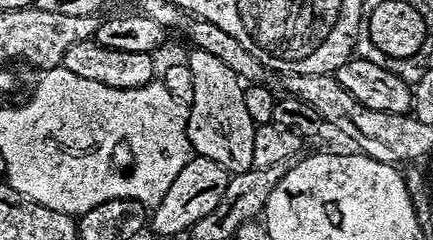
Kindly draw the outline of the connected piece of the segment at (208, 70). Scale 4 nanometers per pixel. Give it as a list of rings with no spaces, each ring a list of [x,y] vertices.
[[[195,49],[190,52],[192,55],[185,59],[187,68],[193,73],[193,101],[189,104],[187,113],[187,136],[191,142],[195,155],[204,155],[217,165],[221,165],[230,174],[245,172],[248,168],[254,166],[252,161],[253,137],[255,136],[256,124],[249,117],[249,112],[245,106],[244,86],[239,77],[227,66],[225,61],[213,57],[213,53]]]

